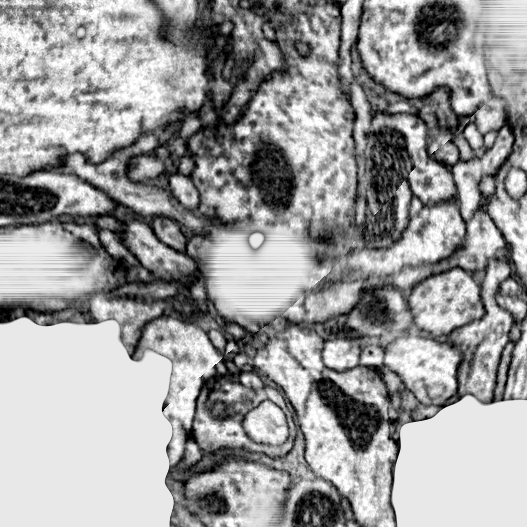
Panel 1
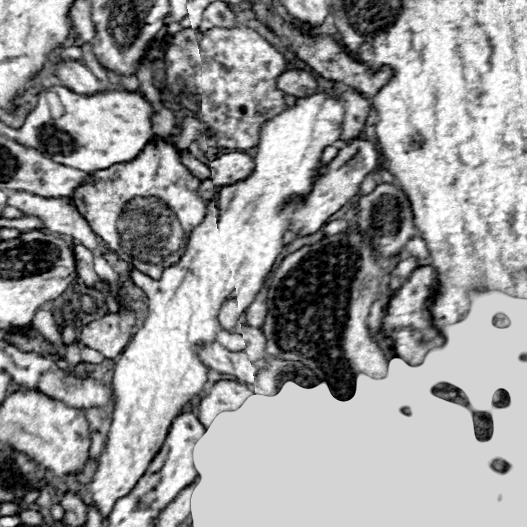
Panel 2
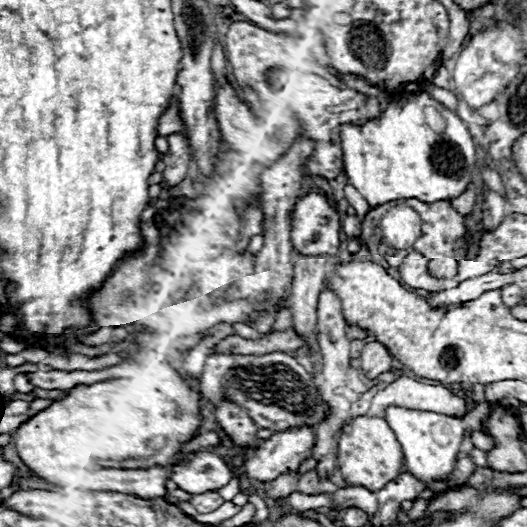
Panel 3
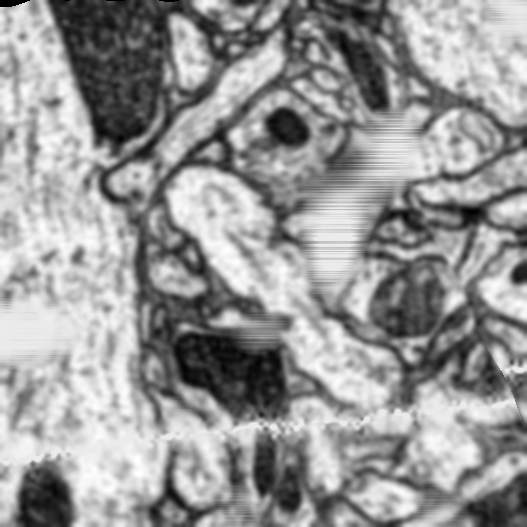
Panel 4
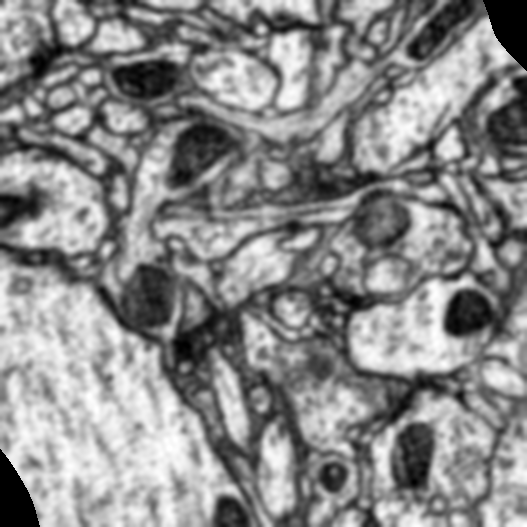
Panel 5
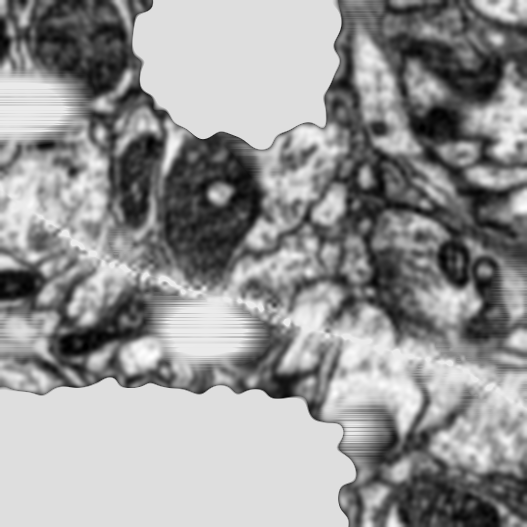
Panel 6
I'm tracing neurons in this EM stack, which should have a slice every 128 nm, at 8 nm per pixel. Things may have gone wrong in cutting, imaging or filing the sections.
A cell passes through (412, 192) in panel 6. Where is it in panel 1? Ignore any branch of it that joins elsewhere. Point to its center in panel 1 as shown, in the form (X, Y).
(141, 169)

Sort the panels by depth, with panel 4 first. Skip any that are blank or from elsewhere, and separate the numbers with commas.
4, 2, 5, 3, 1, 6

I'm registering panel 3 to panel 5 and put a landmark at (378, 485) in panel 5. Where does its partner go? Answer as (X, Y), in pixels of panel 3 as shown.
(331, 35)

